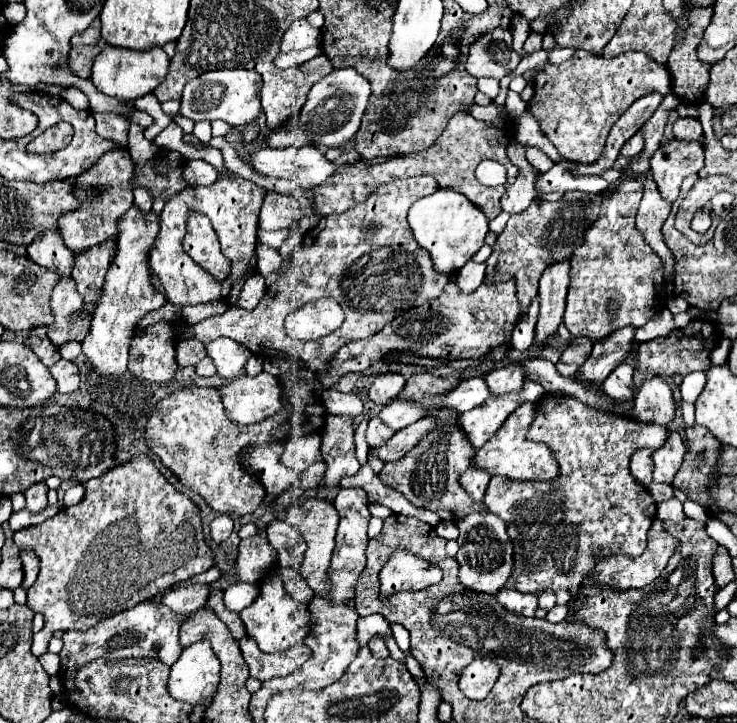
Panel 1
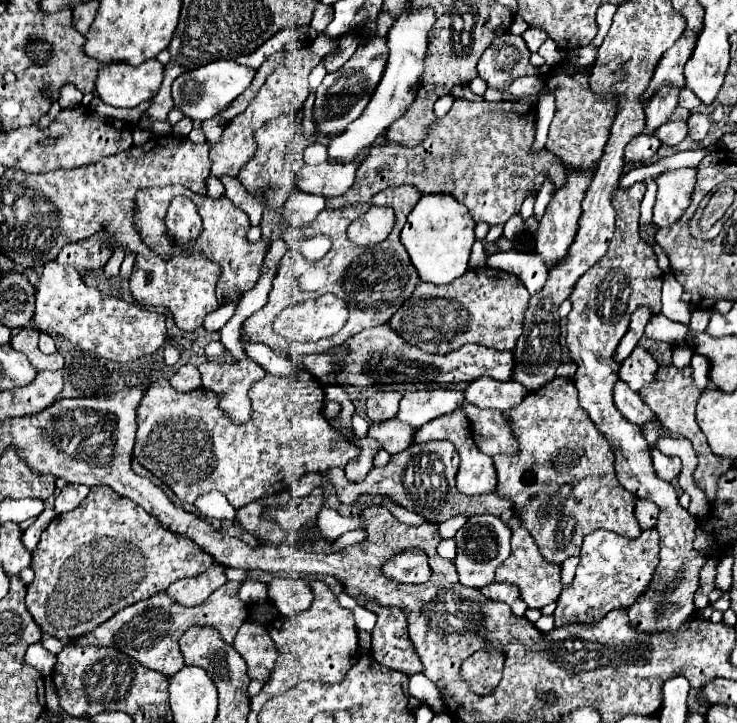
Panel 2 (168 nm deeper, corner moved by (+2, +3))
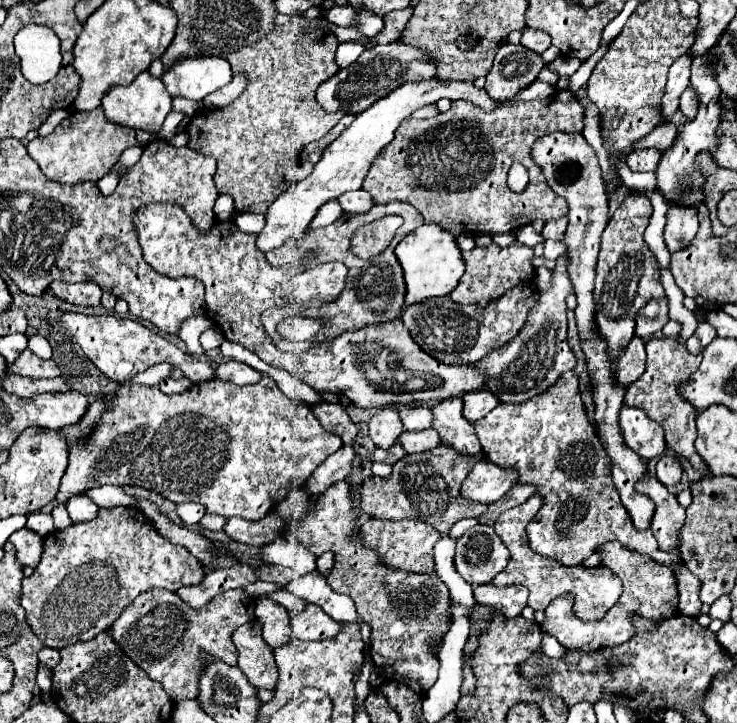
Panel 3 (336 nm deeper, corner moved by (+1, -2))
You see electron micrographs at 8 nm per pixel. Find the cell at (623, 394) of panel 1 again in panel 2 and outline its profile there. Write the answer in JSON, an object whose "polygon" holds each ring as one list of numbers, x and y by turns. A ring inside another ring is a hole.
{"polygon":[[617,380,615,390,613,390,613,400,617,410,635,424,645,424,649,420,653,420,653,412,647,408,647,404,643,402,643,398,633,392,631,388,627,388,627,382]]}

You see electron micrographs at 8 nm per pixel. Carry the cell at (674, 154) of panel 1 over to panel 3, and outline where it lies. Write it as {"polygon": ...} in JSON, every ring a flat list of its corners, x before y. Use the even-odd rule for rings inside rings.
{"polygon":[[670,205,666,219,668,219,668,223,664,229,664,241,666,241,668,251,676,253,676,251,688,247,696,235,696,229,698,229,696,209]]}

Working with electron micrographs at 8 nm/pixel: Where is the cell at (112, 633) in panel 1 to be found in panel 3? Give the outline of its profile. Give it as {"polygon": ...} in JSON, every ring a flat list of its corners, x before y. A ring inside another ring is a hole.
{"polygon":[[150,589,136,597,118,621,110,627,114,641,126,649,126,655,146,671,150,679,160,681,172,703,198,695,198,679,210,661,236,665,238,653,232,643,232,633,240,625,254,619,254,601,244,589,230,589,216,595,200,609,188,607,176,591]]}

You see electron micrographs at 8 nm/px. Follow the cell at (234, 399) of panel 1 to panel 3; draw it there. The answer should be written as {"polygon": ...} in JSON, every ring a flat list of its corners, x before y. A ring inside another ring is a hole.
{"polygon":[[226,361,226,363,218,365,216,379,232,381,234,385,252,385,262,379,262,373,254,371,252,367,240,363,240,361]]}

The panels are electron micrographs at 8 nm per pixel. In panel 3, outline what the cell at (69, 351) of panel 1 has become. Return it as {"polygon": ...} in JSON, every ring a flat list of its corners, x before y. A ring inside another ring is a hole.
{"polygon":[[40,335,28,337,28,349,30,349,32,353,36,353,40,359,50,359,50,357,52,357,50,343,48,343,44,337,40,337]]}

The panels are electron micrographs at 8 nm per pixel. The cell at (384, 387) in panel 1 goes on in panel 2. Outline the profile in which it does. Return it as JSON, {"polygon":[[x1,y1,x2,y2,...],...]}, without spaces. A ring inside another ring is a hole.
{"polygon":[[397,390,375,392,375,394,365,402,365,406,367,406,367,416,371,418,371,422,383,422,383,420,395,418,401,396,403,396,403,392,397,392]]}

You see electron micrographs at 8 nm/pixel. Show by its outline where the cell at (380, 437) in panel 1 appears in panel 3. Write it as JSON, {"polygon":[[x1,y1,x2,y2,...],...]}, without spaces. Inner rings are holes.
{"polygon":[[424,429,424,431,404,431,400,435,400,443,406,449,406,453,422,453,434,449,442,441,436,429]]}

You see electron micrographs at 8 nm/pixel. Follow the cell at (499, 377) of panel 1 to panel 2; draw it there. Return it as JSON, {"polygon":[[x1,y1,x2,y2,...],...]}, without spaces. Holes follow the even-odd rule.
{"polygon":[[483,376,481,380,473,380,473,384,467,386,465,400,479,408,511,410,517,408,523,402,523,396,527,394,529,392,527,388,523,388,523,384,499,382,499,380,491,380,489,376]]}

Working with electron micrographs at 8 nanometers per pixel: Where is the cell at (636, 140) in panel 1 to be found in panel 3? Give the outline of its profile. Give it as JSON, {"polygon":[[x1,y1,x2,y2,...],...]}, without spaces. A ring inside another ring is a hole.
{"polygon":[[638,149,626,157,626,163,632,171,654,171,660,157,662,153,658,149]]}

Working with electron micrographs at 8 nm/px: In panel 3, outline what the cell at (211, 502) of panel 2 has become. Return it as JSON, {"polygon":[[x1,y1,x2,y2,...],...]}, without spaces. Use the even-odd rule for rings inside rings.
{"polygon":[[178,503,176,505,176,515,182,519,184,525,196,525,204,513,206,513,204,507,198,503]]}

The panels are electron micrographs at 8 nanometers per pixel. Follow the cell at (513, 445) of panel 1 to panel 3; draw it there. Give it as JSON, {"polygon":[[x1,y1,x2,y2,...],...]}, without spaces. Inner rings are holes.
{"polygon":[[448,397,432,407,432,427,442,437,442,443,456,449,462,455,480,453,480,441,474,433,474,425,462,415,462,397]]}

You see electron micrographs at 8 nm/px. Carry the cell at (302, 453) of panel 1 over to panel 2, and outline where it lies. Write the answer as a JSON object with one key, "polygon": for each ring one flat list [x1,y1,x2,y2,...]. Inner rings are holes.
{"polygon":[[425,442,425,444,413,444,407,448,407,452,393,454,389,464,385,468,373,468,369,476,359,482,347,482,345,472,341,468,329,468,323,472,323,476,333,484,333,490,337,498,343,504,353,504,359,494,387,494,393,502,405,506,407,510,413,510,421,514,425,520,441,524,449,520,451,516,477,516,477,514,493,514,501,516,503,510,511,508,509,500,493,496,493,494,479,494,479,496,465,496,455,488,455,474,459,470,459,454,457,448,447,442]]}

